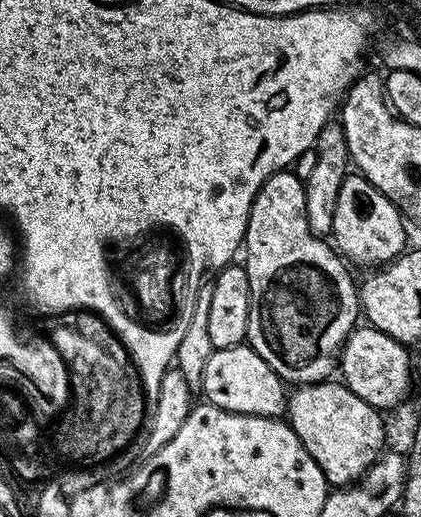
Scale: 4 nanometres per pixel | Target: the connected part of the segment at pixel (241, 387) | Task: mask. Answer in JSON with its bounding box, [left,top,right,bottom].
[201,343,289,418]

